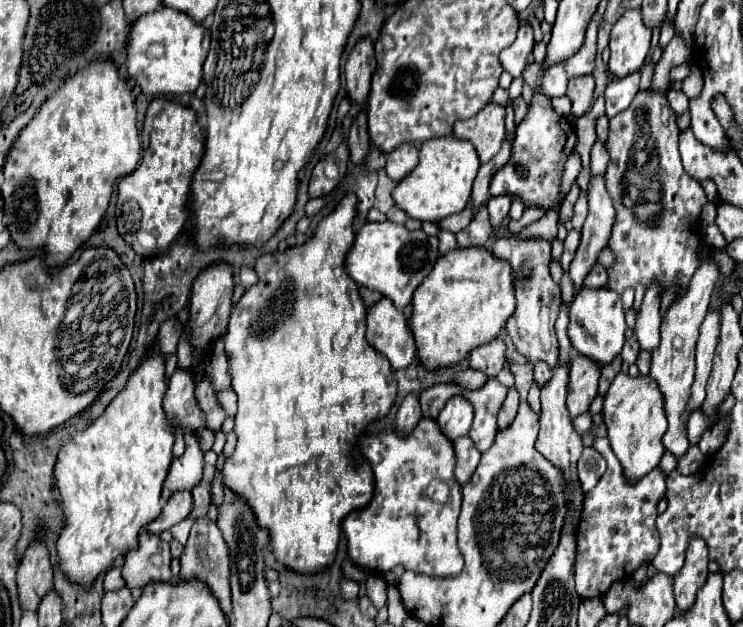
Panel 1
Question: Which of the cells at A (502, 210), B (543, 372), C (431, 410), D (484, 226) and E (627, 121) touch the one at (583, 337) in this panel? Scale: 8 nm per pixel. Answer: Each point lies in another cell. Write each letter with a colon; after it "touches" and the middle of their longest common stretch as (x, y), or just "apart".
A: apart
B: apart
C: apart
D: apart
E: touches (614, 290)

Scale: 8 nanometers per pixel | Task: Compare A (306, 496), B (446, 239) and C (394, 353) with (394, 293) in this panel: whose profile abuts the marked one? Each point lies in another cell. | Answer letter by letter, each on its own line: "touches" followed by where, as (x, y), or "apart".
A: touches (345, 259)
B: touches (438, 246)
C: touches (392, 302)

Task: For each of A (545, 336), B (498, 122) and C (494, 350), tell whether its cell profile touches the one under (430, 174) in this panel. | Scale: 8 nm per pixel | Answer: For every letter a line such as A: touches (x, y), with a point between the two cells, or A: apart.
A: apart
B: touches (470, 143)
C: apart

